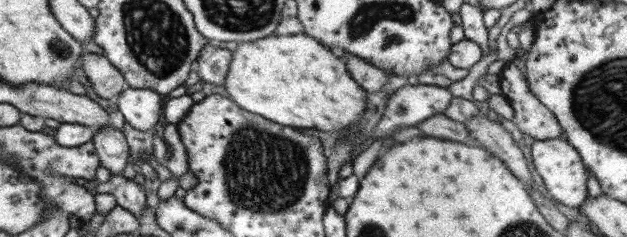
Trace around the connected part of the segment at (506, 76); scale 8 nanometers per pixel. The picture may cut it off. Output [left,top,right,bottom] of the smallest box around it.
[498,63,564,140]

